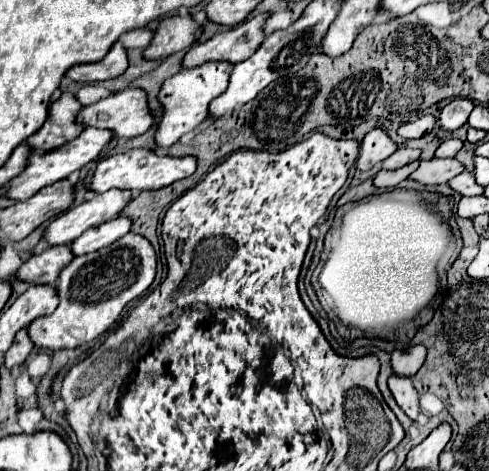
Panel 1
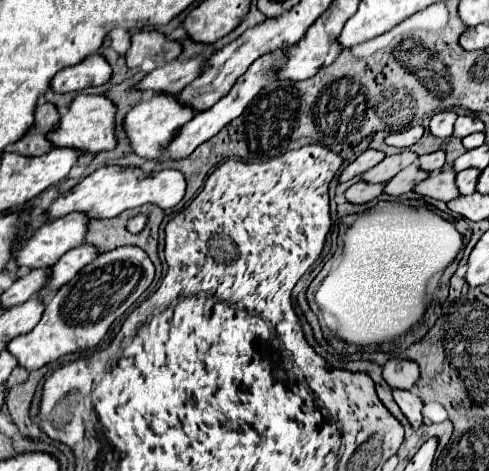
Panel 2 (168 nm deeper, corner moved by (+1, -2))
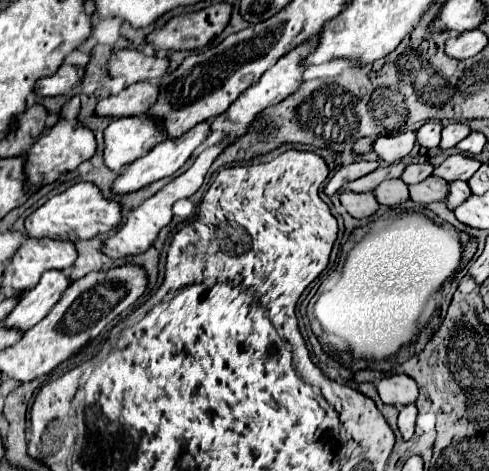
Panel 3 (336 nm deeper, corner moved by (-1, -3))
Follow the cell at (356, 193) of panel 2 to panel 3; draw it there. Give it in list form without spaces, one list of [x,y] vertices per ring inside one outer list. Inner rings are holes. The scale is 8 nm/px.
[[[345,190],[345,192],[341,192],[341,204],[353,218],[367,218],[379,208],[373,192],[357,194],[357,192]]]

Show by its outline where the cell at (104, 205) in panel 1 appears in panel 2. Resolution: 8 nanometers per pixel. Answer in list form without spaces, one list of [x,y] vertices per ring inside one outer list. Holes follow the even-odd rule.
[[[71,213],[65,215],[65,219],[43,223],[33,233],[33,237],[29,237],[17,247],[17,265],[27,269],[53,267],[69,249],[83,243],[87,221],[89,219],[85,215]]]

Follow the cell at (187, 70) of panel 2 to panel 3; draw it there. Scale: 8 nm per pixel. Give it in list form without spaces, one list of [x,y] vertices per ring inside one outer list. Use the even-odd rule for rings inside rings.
[[[135,82],[127,86],[123,92],[103,98],[97,104],[97,114],[99,116],[135,116],[135,114],[145,114],[155,100],[159,98],[159,84],[157,82]]]

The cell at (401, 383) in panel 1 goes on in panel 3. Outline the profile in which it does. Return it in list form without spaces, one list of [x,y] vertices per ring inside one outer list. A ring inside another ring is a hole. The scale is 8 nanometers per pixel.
[[[407,404],[407,406],[401,406],[401,412],[399,412],[399,430],[401,430],[401,436],[403,440],[409,440],[415,432],[415,420],[417,420],[417,406],[415,404]]]

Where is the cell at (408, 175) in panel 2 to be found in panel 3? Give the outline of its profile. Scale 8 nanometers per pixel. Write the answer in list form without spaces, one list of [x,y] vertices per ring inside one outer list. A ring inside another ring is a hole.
[[[393,178],[393,180],[381,182],[373,190],[373,194],[379,200],[379,204],[385,204],[385,206],[397,206],[397,204],[401,204],[401,202],[405,202],[409,198],[407,184],[401,178]]]

